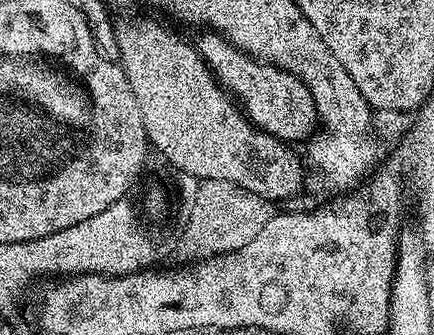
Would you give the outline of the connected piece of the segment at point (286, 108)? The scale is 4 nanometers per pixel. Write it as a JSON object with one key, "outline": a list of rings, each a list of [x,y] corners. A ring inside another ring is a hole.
{"outline":[[[203,33],[197,40],[197,48],[220,87],[242,107],[243,114],[254,127],[291,145],[295,145],[298,139],[306,141],[315,134],[319,123],[315,102],[309,89],[292,71],[263,63],[234,47],[225,37],[214,33]]]}

